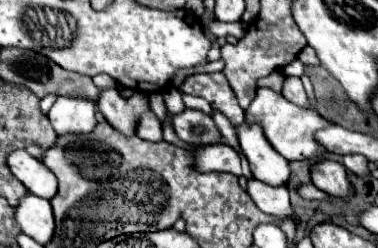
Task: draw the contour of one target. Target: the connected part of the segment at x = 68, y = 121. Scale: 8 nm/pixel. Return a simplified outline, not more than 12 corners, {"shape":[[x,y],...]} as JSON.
{"shape":[[58,96],[48,112],[56,134],[96,126],[90,98]]}

